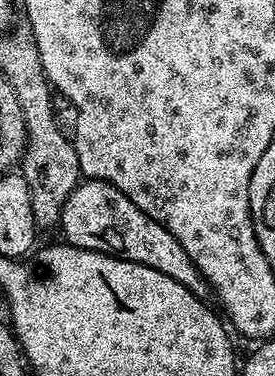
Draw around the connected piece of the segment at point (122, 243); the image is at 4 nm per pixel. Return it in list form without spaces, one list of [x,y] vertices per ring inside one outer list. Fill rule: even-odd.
[[[81,179],[70,198],[66,198],[66,206],[62,206],[58,228],[64,231],[63,239],[76,248],[105,252],[107,256],[120,256],[123,260],[150,266],[150,270],[159,270],[161,274],[182,282],[182,286],[186,286],[186,290],[190,290],[199,300],[209,299],[208,279],[201,274],[198,266],[194,266],[190,254],[182,250],[182,242],[178,242],[166,226],[154,222],[154,218],[138,210],[138,206],[134,206],[122,190],[106,182]]]

